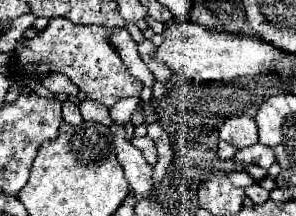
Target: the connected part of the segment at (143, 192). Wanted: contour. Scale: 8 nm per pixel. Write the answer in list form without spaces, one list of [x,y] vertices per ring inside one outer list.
[[[115,124],[113,126],[113,136],[115,136],[115,150],[117,150],[117,160],[125,170],[125,178],[129,182],[131,192],[137,196],[149,198],[155,194],[153,188],[153,166],[145,162],[143,154],[125,138],[123,126]]]

